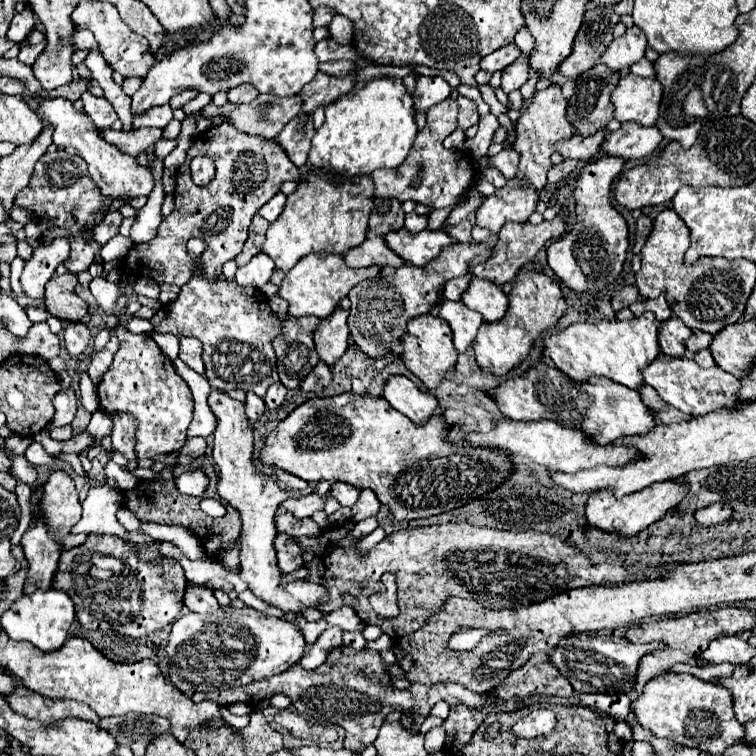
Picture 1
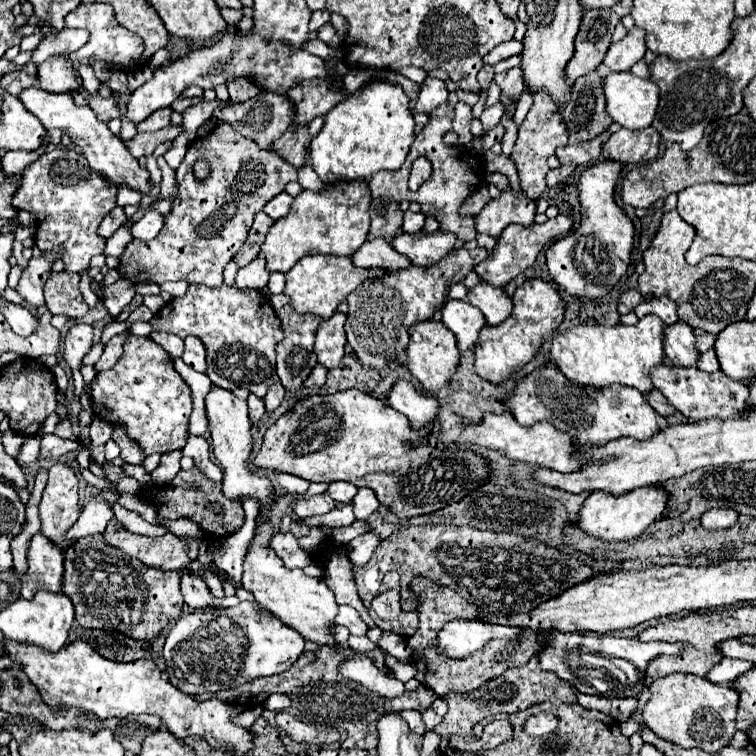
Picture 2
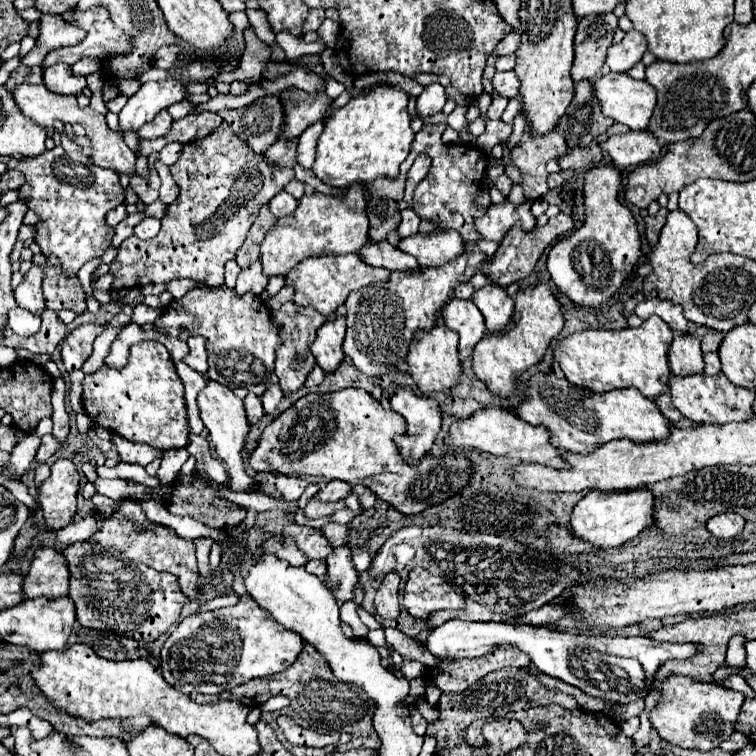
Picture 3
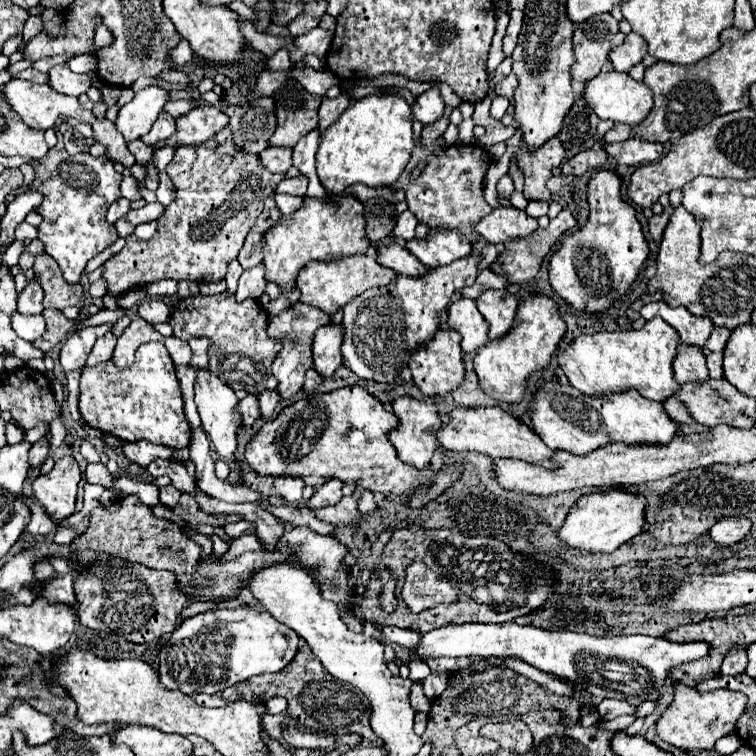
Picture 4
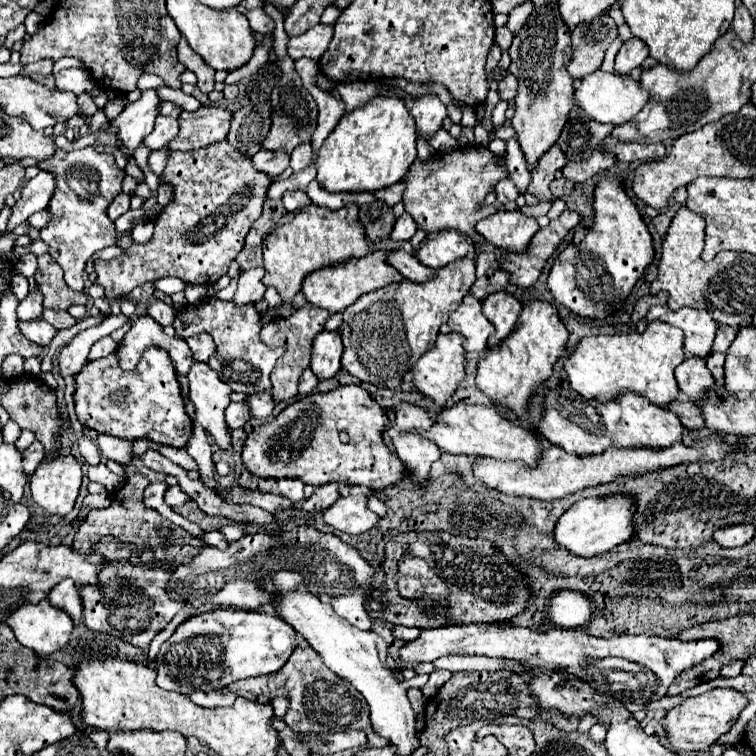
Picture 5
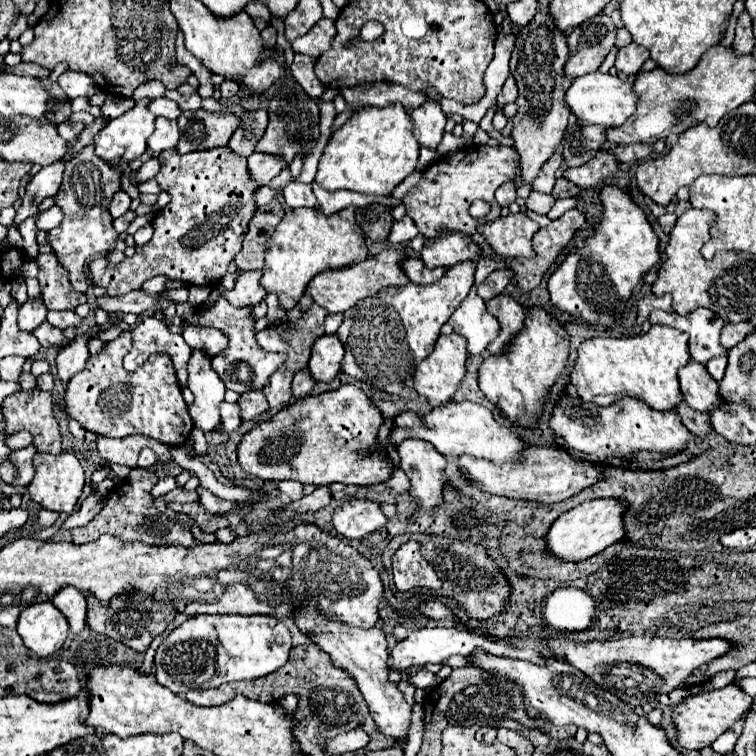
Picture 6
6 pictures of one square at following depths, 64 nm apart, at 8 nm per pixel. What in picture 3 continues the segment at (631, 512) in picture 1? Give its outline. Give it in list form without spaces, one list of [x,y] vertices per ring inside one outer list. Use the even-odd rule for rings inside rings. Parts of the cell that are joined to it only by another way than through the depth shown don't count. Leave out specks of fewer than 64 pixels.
[[[644,488],[640,490],[630,490],[630,492],[596,492],[590,490],[572,510],[572,518],[570,518],[570,534],[574,538],[580,538],[584,542],[590,542],[594,548],[616,548],[632,538],[636,538],[644,528],[648,528],[652,524],[652,494]]]

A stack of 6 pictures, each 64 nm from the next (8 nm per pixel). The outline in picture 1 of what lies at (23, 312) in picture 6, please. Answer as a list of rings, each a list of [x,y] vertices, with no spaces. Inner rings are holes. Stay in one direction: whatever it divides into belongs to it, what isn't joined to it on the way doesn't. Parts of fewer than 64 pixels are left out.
[[[56,238],[50,246],[38,246],[32,254],[32,258],[26,262],[20,284],[26,296],[32,300],[44,298],[44,286],[52,278],[58,264],[62,264],[68,258],[68,240]]]

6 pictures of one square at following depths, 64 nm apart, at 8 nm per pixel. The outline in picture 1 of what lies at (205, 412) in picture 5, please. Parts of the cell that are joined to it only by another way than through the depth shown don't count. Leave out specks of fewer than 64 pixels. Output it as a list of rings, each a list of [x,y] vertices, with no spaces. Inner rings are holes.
[[[212,390],[208,404],[218,420],[214,430],[214,450],[212,450],[218,468],[218,478],[220,478],[218,494],[230,506],[240,510],[240,518],[242,518],[240,578],[248,584],[248,590],[252,590],[260,600],[280,608],[284,614],[294,614],[296,618],[304,616],[304,608],[318,608],[320,604],[328,604],[328,590],[322,584],[312,584],[310,580],[302,580],[302,578],[282,582],[286,574],[278,568],[278,560],[276,560],[274,514],[284,500],[294,498],[296,494],[280,490],[270,476],[258,476],[252,464],[252,450],[254,450],[252,428],[246,418],[244,402],[230,398],[222,390]]]

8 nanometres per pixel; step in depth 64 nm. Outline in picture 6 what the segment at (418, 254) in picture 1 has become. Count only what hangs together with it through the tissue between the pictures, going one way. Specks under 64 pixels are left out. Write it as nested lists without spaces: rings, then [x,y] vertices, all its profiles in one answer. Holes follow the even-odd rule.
[[[450,232],[442,234],[436,240],[426,240],[420,258],[428,268],[438,268],[438,266],[454,266],[460,262],[478,262],[482,256],[480,248],[464,234]]]

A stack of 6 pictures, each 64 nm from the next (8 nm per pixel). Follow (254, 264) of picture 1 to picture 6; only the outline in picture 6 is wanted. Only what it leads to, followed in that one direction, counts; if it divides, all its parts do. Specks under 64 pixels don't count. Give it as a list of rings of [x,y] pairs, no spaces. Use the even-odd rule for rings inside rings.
[[[252,270],[252,272],[240,272],[238,278],[236,278],[236,284],[234,288],[224,288],[224,286],[218,286],[216,292],[226,298],[232,306],[236,308],[244,308],[244,306],[256,306],[264,300],[266,292],[264,288],[260,286],[260,276],[262,272],[260,270]]]

